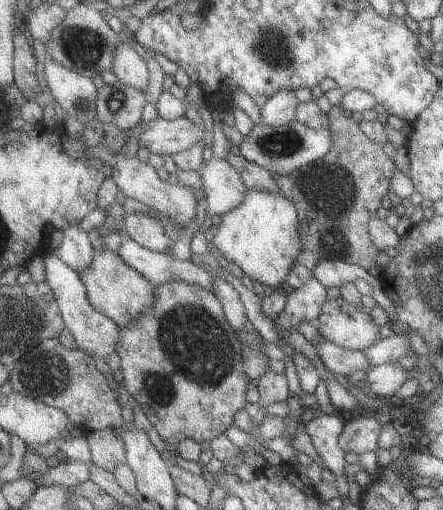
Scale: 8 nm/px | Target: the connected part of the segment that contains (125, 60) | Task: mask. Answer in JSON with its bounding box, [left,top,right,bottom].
[111,43,150,91]

